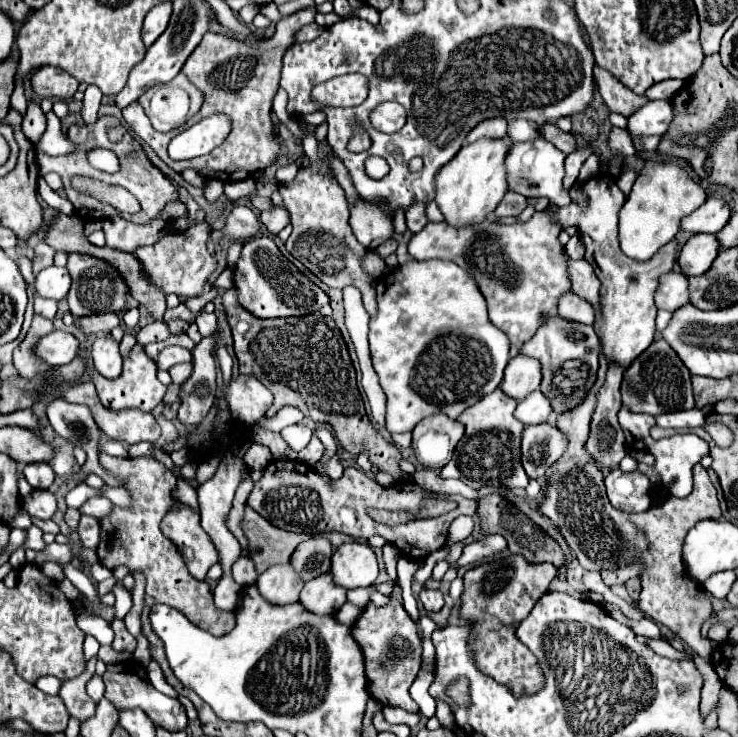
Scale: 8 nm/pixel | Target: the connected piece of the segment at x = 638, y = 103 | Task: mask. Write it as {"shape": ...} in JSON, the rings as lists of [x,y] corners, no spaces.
{"shape":[[[599,66],[595,68],[595,80],[597,80],[599,94],[603,96],[605,104],[611,108],[611,112],[619,112],[623,116],[631,116],[647,102],[647,98],[633,94],[613,74],[609,74],[607,70],[603,70]]]}

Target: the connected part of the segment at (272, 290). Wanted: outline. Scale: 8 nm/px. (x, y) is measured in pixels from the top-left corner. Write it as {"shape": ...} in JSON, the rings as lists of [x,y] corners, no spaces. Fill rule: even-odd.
{"shape":[[[253,236],[243,242],[241,256],[233,268],[233,284],[239,304],[255,318],[289,318],[317,312],[329,304],[327,294],[313,284],[295,264],[291,264],[269,236]]]}

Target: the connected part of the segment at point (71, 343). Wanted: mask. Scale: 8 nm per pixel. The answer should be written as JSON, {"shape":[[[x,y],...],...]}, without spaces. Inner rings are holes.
{"shape":[[[53,330],[51,334],[39,340],[35,354],[49,366],[65,366],[77,356],[77,350],[79,350],[79,340],[73,334]]]}

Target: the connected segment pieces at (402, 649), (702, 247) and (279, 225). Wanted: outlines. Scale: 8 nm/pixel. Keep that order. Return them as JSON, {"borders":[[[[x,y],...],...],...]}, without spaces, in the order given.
{"borders":[[[[391,598],[391,602],[383,608],[377,608],[373,602],[369,602],[361,618],[353,624],[351,634],[365,656],[369,694],[383,706],[399,706],[407,712],[415,712],[415,702],[409,696],[409,686],[421,668],[421,638],[417,634],[417,624],[409,618],[403,606],[395,598]]],[[[693,234],[689,242],[681,248],[677,262],[683,274],[699,276],[711,268],[719,250],[721,250],[721,244],[715,234]]],[[[273,208],[271,212],[261,212],[259,220],[271,234],[277,234],[289,224],[289,214],[283,208]]]]}

